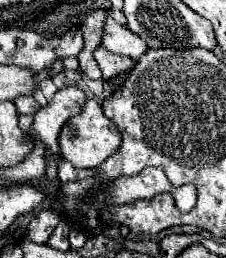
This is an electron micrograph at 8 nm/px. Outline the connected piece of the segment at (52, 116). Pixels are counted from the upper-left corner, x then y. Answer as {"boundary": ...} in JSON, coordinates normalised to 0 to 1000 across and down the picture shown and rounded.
{"boundary":[[[327,329],[248,353],[239,384],[204,415],[150,438],[142,500],[115,508],[115,531],[133,531],[142,547],[186,547],[204,562],[204,585],[230,585],[230,601],[257,601],[265,500],[310,453],[363,430],[372,391],[381,391],[381,360]]]}

